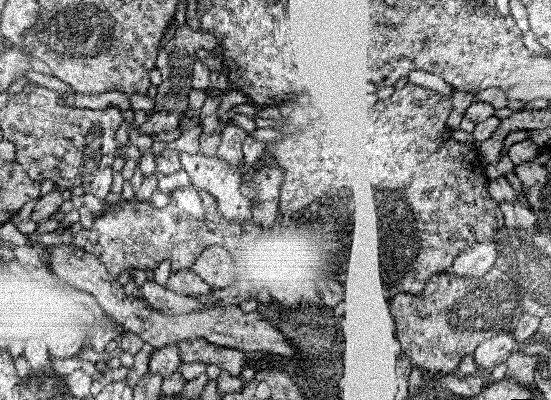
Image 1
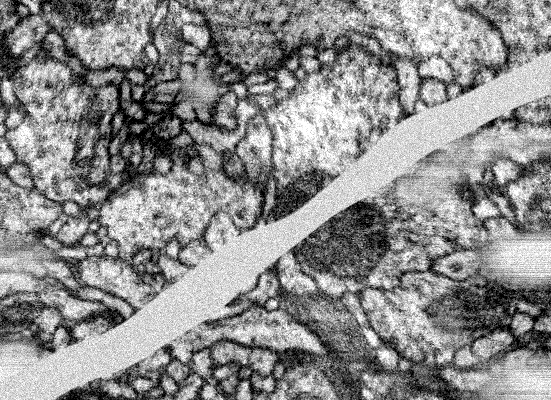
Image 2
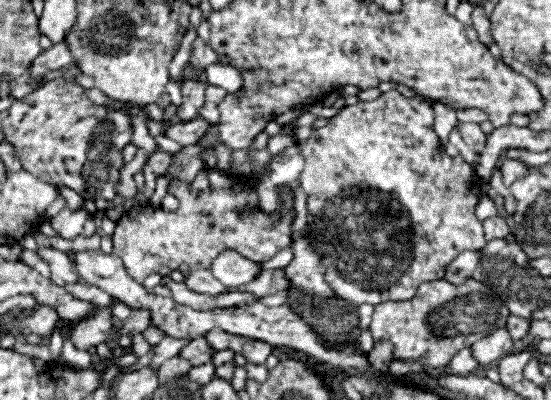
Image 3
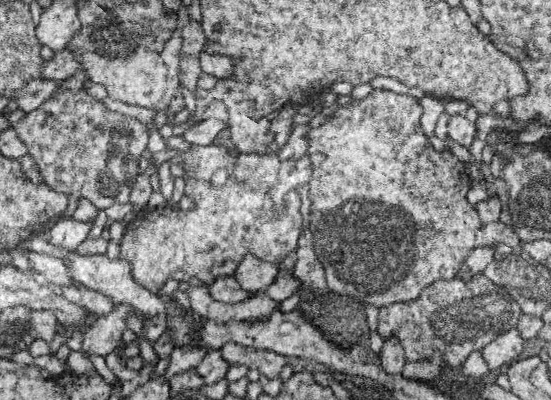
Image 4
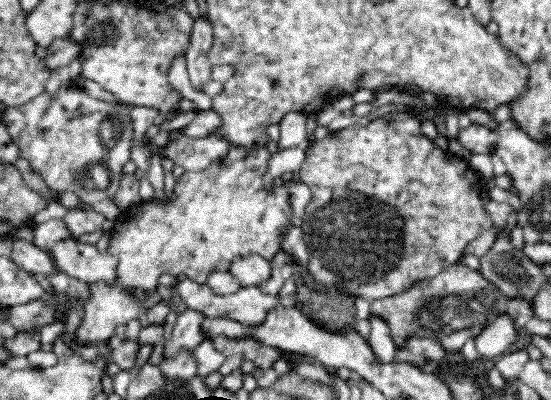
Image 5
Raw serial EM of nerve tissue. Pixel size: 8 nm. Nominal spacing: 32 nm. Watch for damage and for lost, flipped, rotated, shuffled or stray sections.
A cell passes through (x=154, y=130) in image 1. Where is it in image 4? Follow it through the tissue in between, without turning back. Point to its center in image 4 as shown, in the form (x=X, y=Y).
(x=204, y=134)

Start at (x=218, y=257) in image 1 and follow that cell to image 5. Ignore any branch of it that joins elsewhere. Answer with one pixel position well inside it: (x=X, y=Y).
(x=253, y=271)

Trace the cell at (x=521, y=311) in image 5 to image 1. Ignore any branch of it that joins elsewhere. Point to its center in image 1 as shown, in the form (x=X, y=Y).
(x=526, y=328)

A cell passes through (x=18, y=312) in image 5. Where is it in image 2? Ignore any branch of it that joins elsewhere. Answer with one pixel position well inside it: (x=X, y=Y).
(x=49, y=320)

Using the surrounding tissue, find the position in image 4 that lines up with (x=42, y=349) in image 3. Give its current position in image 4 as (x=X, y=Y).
(x=49, y=358)

